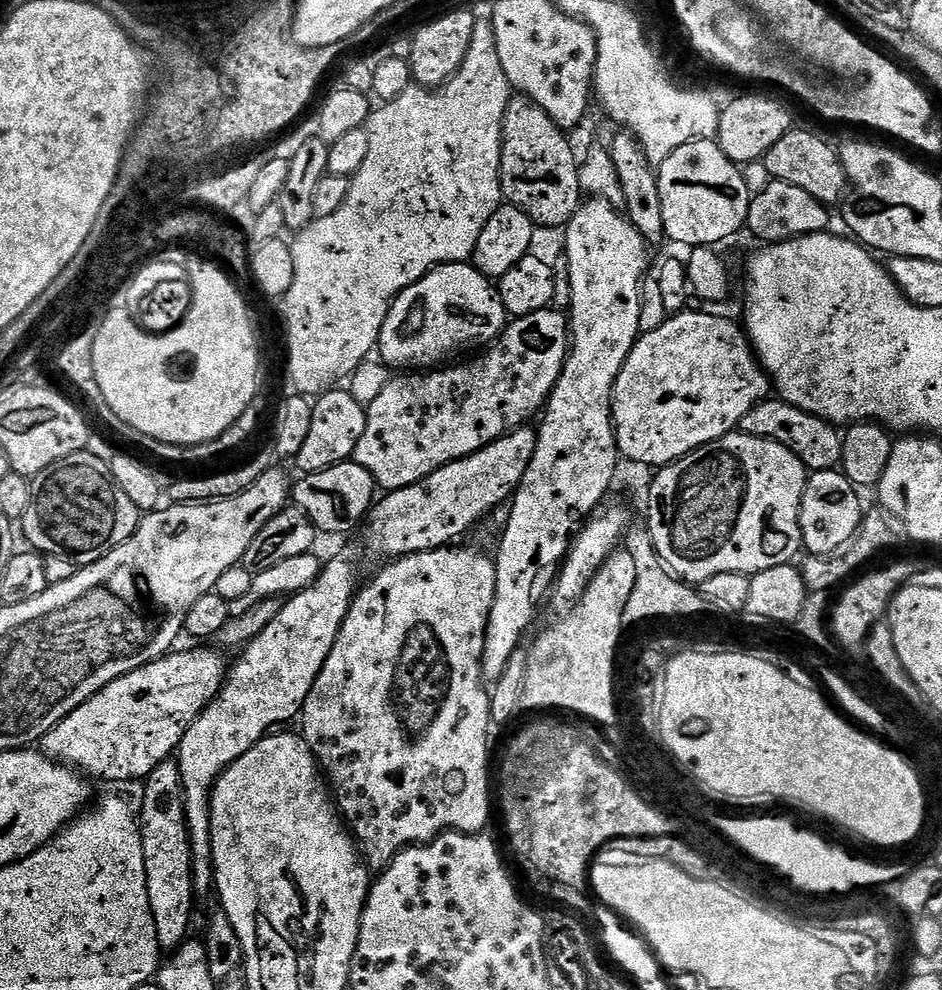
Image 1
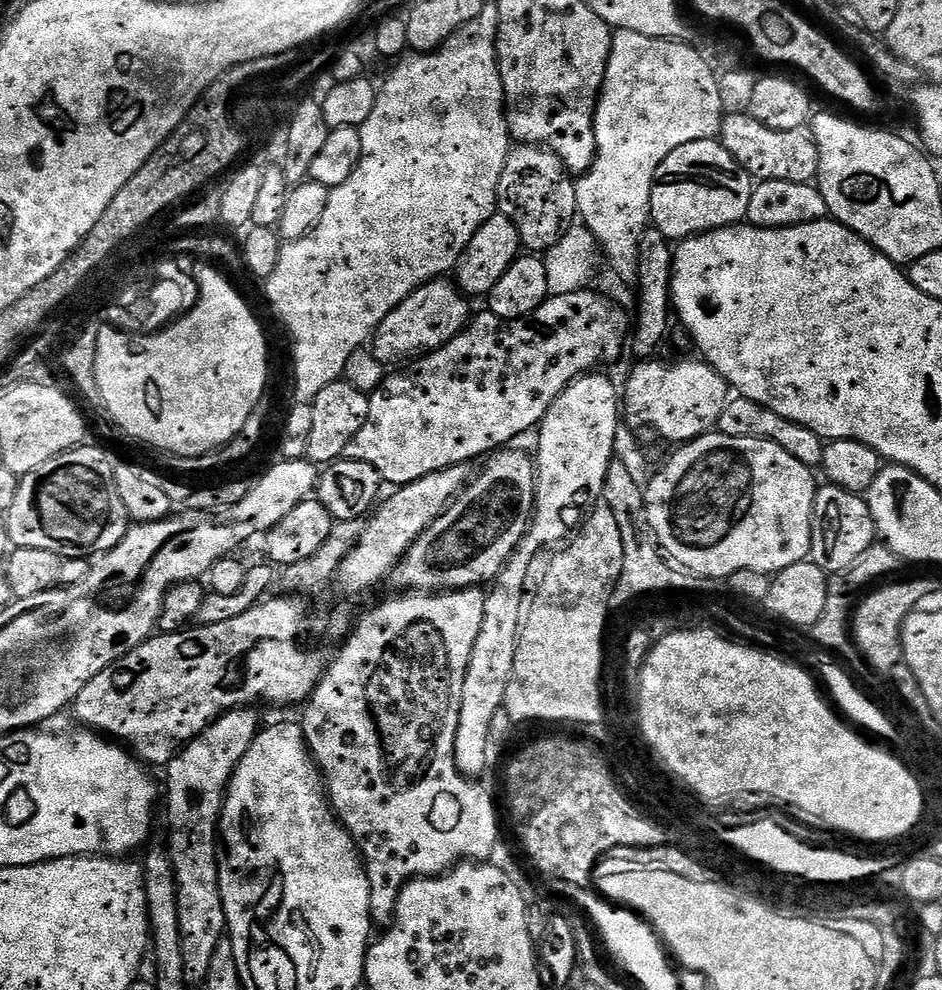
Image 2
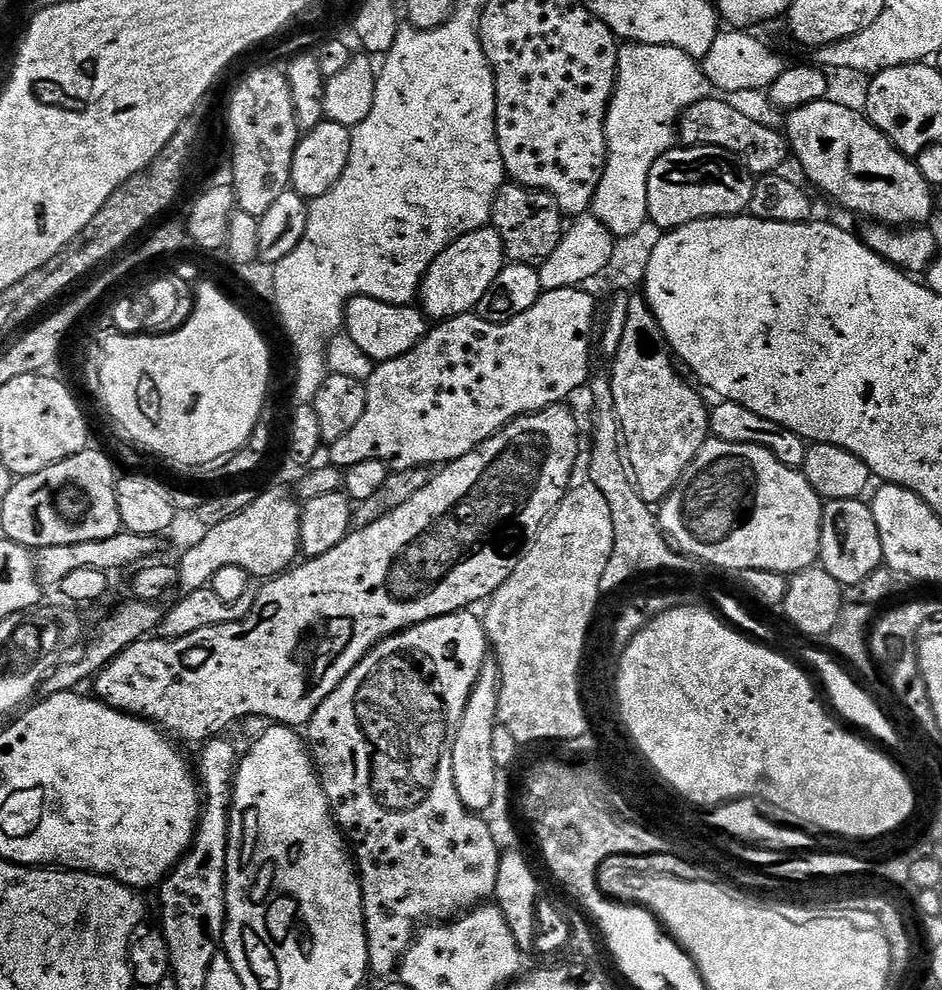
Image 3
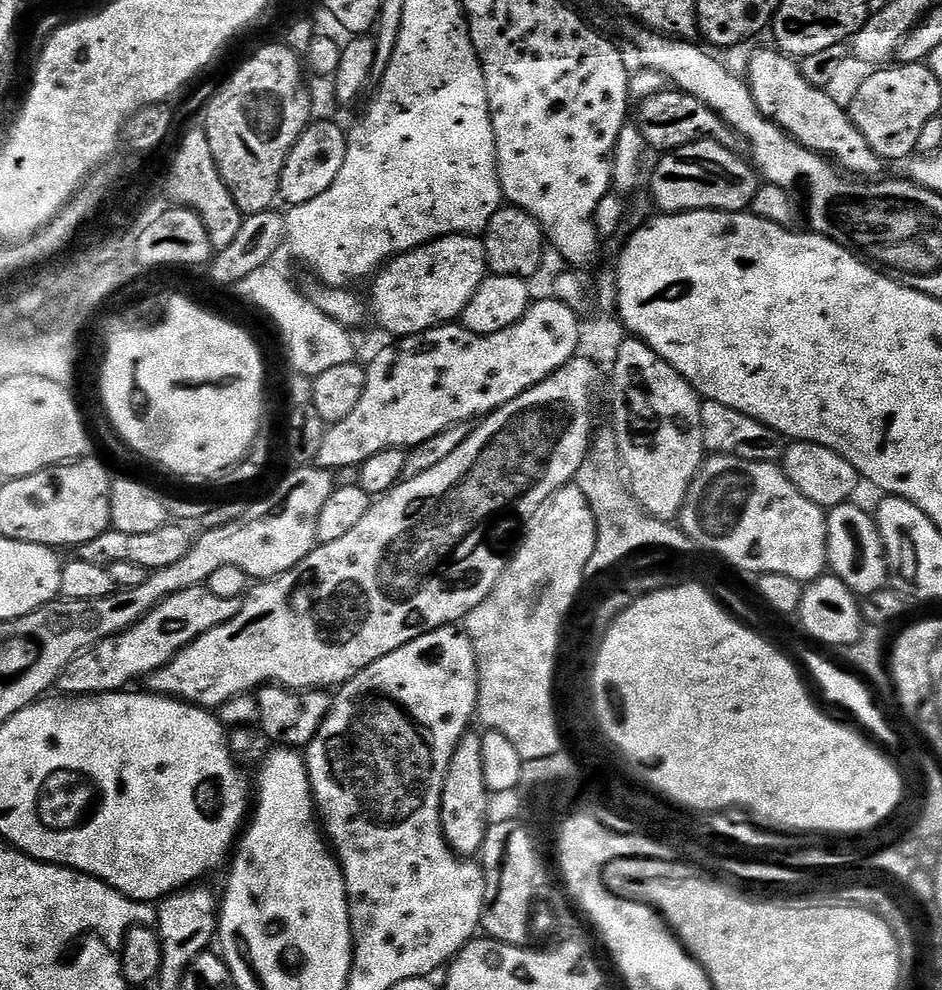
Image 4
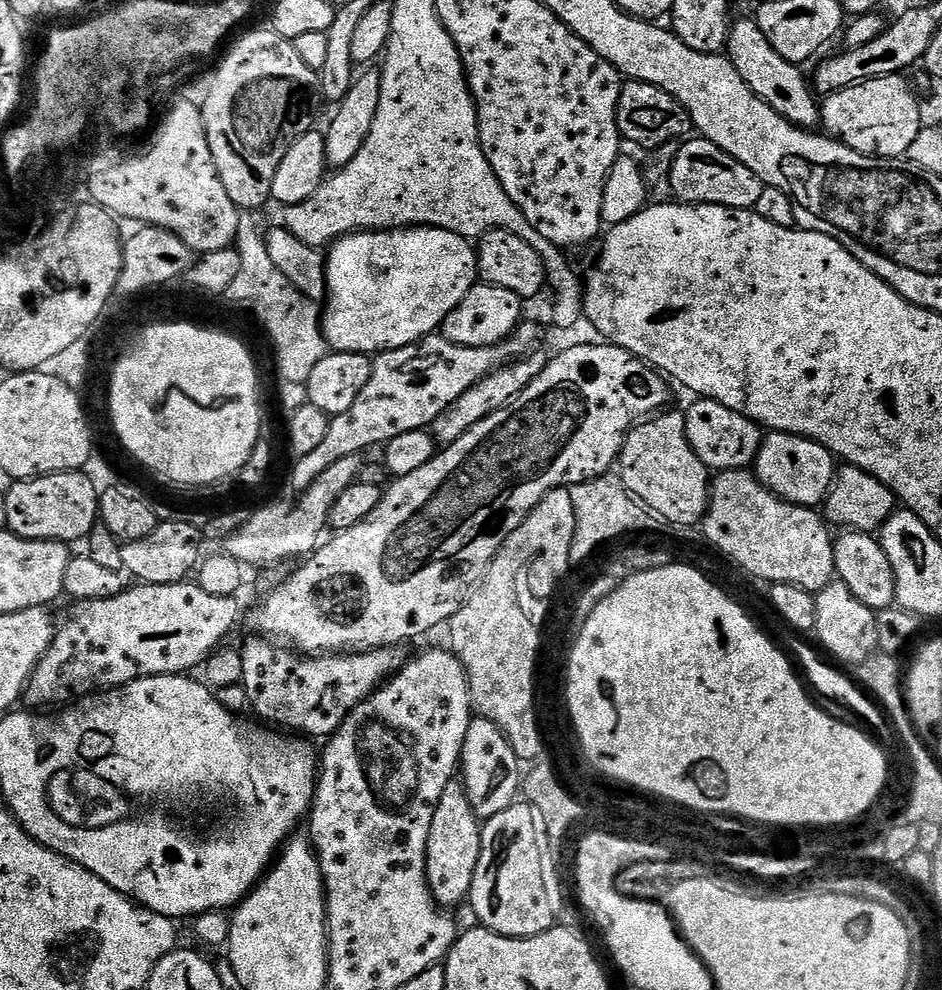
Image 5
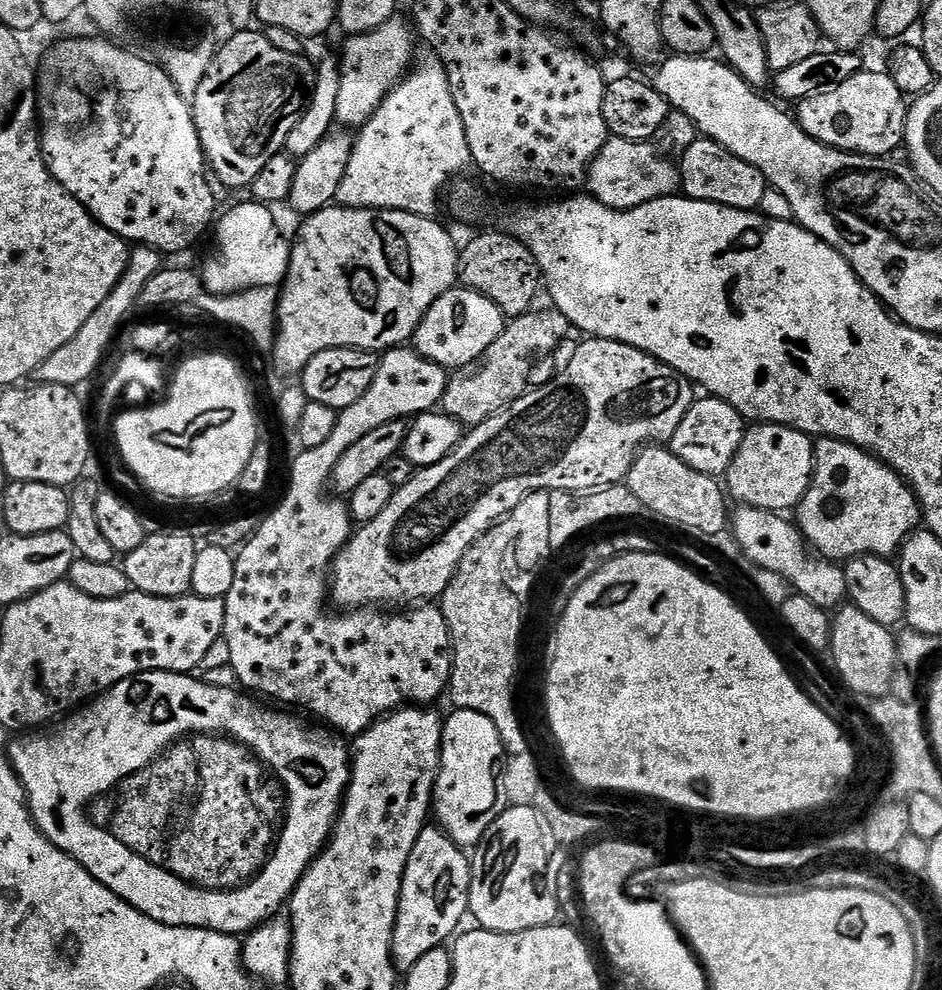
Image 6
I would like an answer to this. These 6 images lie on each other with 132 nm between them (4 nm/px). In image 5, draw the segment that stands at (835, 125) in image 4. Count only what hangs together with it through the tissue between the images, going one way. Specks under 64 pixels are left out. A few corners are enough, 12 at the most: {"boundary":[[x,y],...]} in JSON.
{"boundary":[[737,19],[726,55],[742,82],[779,116],[821,123],[809,77]]}

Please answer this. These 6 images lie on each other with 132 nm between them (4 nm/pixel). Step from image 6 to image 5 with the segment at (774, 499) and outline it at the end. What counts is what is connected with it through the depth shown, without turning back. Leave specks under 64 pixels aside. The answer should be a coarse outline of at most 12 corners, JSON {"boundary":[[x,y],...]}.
{"boundary":[[769,431],[754,471],[787,504],[816,510],[838,461],[805,436]]}

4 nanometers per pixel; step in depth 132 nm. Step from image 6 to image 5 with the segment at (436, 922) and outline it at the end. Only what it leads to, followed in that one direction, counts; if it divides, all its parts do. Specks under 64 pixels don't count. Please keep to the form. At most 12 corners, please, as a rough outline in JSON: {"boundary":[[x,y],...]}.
{"boundary":[[454,778],[438,798],[428,889],[445,910],[468,900],[481,821]]}

